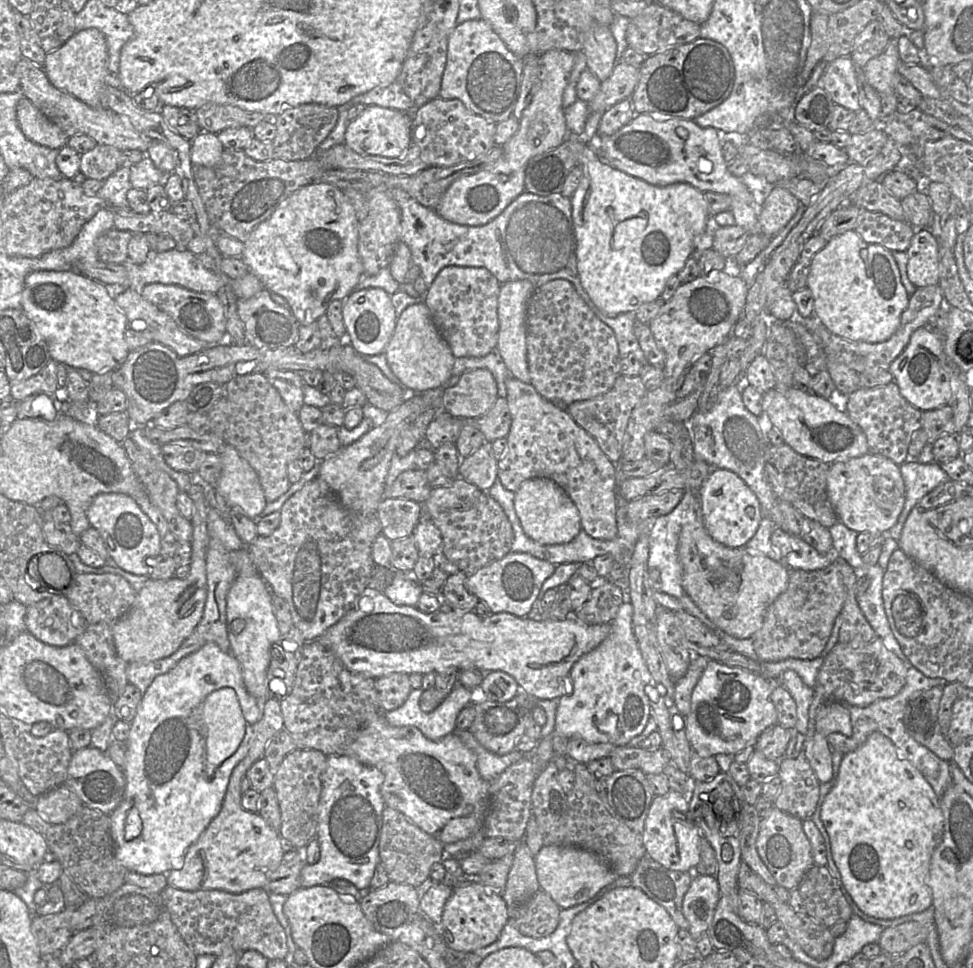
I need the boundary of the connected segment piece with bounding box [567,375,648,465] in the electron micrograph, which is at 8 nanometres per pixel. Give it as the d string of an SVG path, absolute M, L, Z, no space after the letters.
M619 375L606 393L593 399L574 402L567 406L567 411L595 439L609 460L617 465L622 462L623 440L632 411L647 391L640 376Z

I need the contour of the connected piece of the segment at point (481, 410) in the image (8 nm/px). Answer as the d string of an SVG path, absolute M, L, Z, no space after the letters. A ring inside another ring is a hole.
M487 369L464 372L455 385L442 389L444 411L462 420L483 416L497 398L497 382Z

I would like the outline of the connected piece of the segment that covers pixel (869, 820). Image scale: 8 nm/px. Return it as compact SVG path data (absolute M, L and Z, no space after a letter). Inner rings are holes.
M873 732L859 748L844 755L836 784L823 802L821 820L829 835L833 860L842 882L863 913L891 920L931 907L930 862L944 832L940 799L921 772L901 756L888 737Z

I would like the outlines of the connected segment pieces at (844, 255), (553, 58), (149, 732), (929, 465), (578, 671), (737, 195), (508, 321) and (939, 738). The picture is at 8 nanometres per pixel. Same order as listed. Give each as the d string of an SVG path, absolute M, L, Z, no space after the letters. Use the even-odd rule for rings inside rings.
M847 231L830 239L813 258L807 287L814 299L814 315L831 333L851 341L881 343L892 337L907 308L908 296L900 279L899 268L889 250L877 244L868 244L854 231Z
M552 49L540 55L541 87L523 111L518 131L503 145L502 157L492 166L455 180L443 195L436 213L465 226L482 226L496 218L525 191L525 169L529 160L560 146L568 137L563 94L575 63L575 53Z
M208 642L203 645L199 650L193 652L184 658L182 658L170 671L165 674L157 676L147 690L142 694L141 701L137 708L136 714L132 722L130 723L129 736L126 740L127 752L125 757L125 765L123 773L126 780L126 786L124 789L124 796L118 807L109 814L110 818L110 832L114 842L115 856L116 859L128 870L136 872L142 875L153 875L153 874L165 874L172 869L180 869L183 865L183 857L187 849L198 839L200 834L205 830L213 818L215 818L222 807L223 799L227 790L229 779L233 769L237 764L245 758L249 751L249 742L255 730L255 726L261 717L262 706L257 700L249 694L247 691L240 664L232 653L222 651L218 645L213 642ZM223 687L230 687L234 689L239 700L239 704L242 710L243 717L245 719L245 735L241 741L239 747L233 755L227 758L221 765L216 769L214 776L209 779L205 774L205 751L206 751L206 739L207 739L207 726L203 720L203 714L201 714L201 705L203 704L206 697L215 690ZM135 807L138 810L139 816L142 821L142 832L133 840L125 839L125 824L129 808Z
M927 443L917 457L918 462L904 462L899 466L905 485L905 504L896 522L887 535L898 541L903 526L914 506L939 485L952 481L948 475L934 462L933 443Z
M623 602L616 614L616 617L611 622L611 631L609 635L593 650L590 652L584 654L581 656L575 664L572 666L570 670L570 678L573 685L573 693L571 695L563 695L559 698L559 702L556 709L556 716L555 716L555 726L554 730L546 737L541 738L537 742L537 746L534 750L531 752L524 752L524 753L530 753L531 761L535 765L535 773L539 773L552 759L554 752L553 752L553 737L555 735L563 736L566 738L582 738L583 740L589 742L589 743L609 743L613 746L625 746L627 745L632 739L634 739L636 736L640 735L644 728L646 727L646 724L648 722L648 719L650 718L650 701L648 699L648 696L645 692L646 686L650 685L652 683L652 675L649 672L649 669L643 660L638 642L636 640L636 637L633 632L633 608L630 603Z
M636 114L633 120L618 130L615 134L599 137L592 146L599 152L598 156L611 167L630 176L644 180L655 186L668 186L675 183L687 183L701 191L727 194L731 197L730 210L735 219L735 225L743 227L749 233L761 233L758 223L761 205L754 198L753 179L756 178L749 171L742 178L732 175L728 171L722 152L722 137L724 132L715 128L701 128L693 120L682 120L661 114Z
M517 280L504 283L498 297L498 343L497 347L510 374L516 379L530 383L526 345L526 312L527 303L535 286L528 280Z
M935 686L909 701L904 714L908 733L942 760L954 759L954 745L942 732L938 721L939 702L944 686Z

